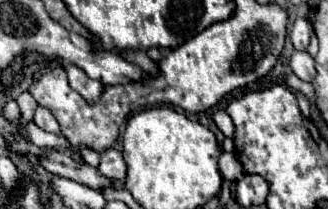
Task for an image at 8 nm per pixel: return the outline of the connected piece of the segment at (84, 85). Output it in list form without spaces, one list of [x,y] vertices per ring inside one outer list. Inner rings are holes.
[[[67,65],[67,77],[69,77],[69,85],[85,99],[93,105],[93,101],[97,101],[101,97],[101,89],[105,89],[105,85],[101,81],[95,81],[91,77],[87,77],[79,67],[75,65]]]

